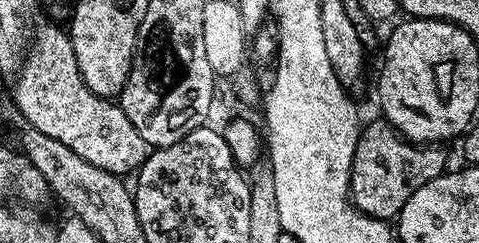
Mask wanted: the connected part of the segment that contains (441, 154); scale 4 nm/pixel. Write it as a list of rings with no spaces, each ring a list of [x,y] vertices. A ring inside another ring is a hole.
[[[381,117],[366,127],[364,124],[357,136],[353,171],[349,174],[349,193],[353,206],[370,215],[374,221],[396,220],[403,205],[411,201],[411,196],[417,190],[423,189],[427,181],[435,181],[435,177],[445,174],[445,149],[441,145],[410,143]]]

